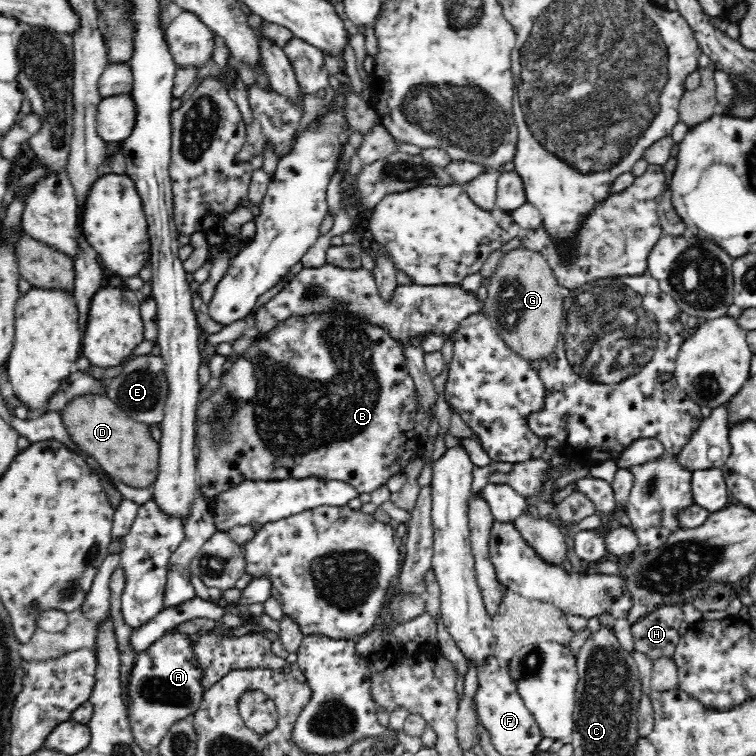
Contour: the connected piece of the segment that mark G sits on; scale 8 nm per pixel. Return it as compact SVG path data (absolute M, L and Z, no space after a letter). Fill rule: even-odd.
M514 248L502 255L487 285L481 313L493 325L504 343L521 358L530 362L552 356L562 338L562 319L567 305L560 294L562 286L541 252Z

